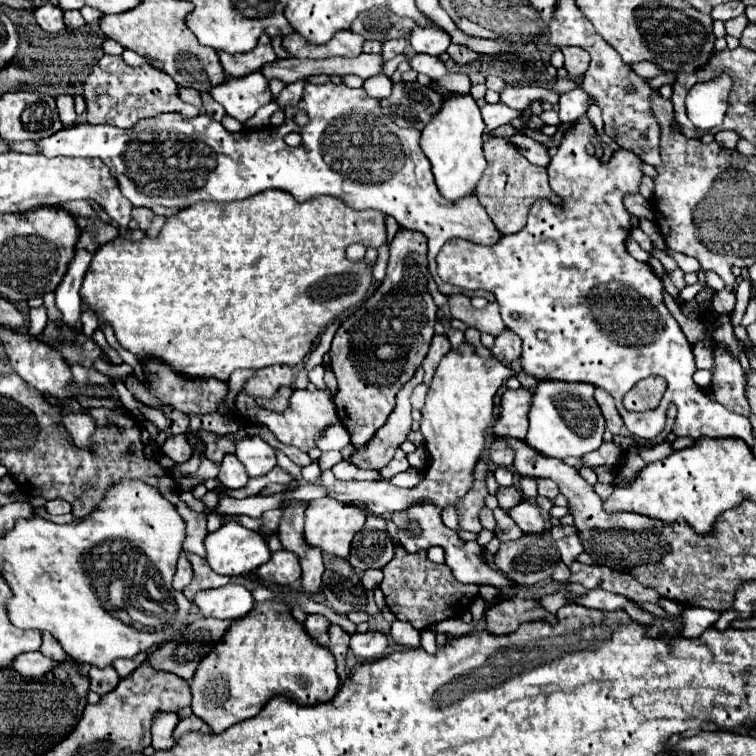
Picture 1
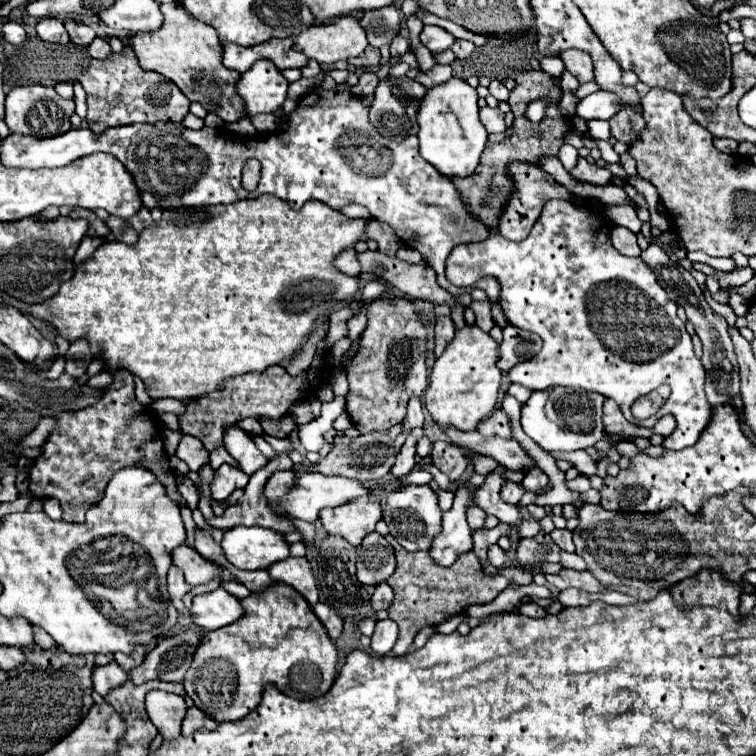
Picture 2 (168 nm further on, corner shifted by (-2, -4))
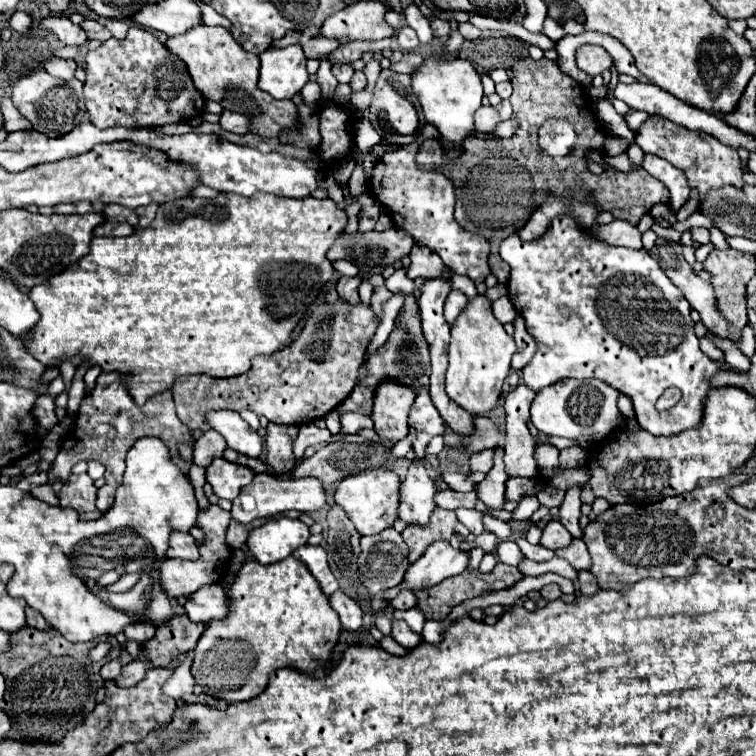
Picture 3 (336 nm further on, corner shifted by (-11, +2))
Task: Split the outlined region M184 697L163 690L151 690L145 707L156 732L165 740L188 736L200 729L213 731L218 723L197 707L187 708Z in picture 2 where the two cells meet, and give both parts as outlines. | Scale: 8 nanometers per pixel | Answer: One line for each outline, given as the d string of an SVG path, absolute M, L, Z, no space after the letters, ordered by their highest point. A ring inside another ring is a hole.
M151 690L146 695L145 707L156 732L165 740L181 736L182 721L187 705L184 697L163 690Z
M197 707L188 708L186 715L182 721L181 735L188 736L195 731L200 729L207 729L208 731L213 731L218 727L218 723L211 719L209 715L200 711Z

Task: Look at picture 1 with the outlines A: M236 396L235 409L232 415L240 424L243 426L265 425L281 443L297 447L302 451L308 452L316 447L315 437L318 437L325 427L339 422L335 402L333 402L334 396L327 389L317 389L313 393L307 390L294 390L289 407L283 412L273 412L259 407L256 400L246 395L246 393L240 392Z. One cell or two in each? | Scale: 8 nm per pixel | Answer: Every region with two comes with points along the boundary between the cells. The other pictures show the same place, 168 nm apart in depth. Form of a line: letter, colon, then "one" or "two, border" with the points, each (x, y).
A: one

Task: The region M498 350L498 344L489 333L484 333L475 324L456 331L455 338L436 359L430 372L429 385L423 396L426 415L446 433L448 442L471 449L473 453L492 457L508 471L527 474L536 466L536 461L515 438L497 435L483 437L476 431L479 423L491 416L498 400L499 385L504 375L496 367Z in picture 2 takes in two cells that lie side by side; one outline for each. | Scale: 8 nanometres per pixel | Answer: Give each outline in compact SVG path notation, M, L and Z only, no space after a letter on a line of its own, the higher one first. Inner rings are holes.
M474 324L456 331L455 338L436 359L433 370L430 372L429 385L424 391L423 402L426 415L439 425L441 431L446 432L446 428L455 428L463 432L475 431L481 421L491 416L498 400L499 385L504 375L504 372L496 367L498 350L498 344L489 333L484 333Z
M446 428L448 442L460 445L462 448L471 449L473 453L492 457L499 466L508 471L522 472L527 474L532 467L536 466L534 458L521 447L515 438L501 436L483 437L479 431L463 432L455 428Z

